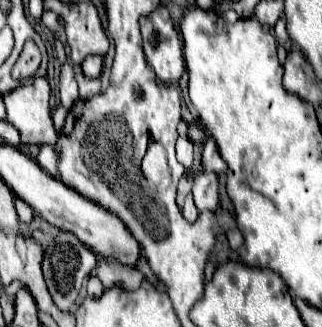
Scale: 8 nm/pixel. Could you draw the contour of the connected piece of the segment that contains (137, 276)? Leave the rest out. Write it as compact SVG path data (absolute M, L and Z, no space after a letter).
M99 261L97 265L97 277L103 283L105 289L109 287L121 287L125 291L135 291L139 289L143 275L135 267L119 265L117 261Z

